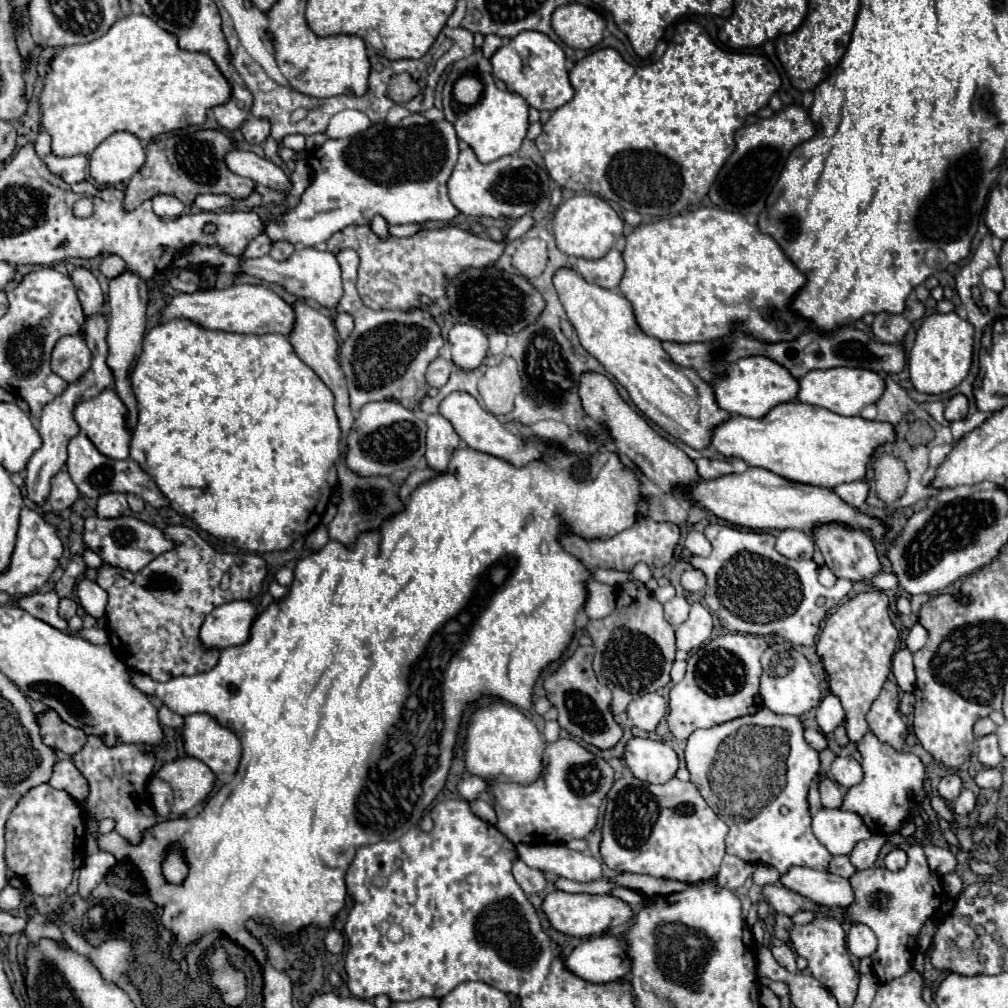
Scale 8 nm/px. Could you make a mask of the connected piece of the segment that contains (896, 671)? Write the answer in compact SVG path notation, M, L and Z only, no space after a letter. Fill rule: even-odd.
M899 649L893 655L893 675L901 691L911 693L915 687L915 671L913 671L913 655L909 649Z

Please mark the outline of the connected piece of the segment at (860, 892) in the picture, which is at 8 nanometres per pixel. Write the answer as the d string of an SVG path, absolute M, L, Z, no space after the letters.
M909 845L907 865L901 871L889 871L885 867L869 867L855 871L849 877L849 883L855 891L853 907L843 907L843 919L851 925L865 923L877 935L877 951L871 955L873 971L881 983L905 975L913 965L915 941L925 925L943 903L945 891L941 877L929 869L923 849L919 845Z

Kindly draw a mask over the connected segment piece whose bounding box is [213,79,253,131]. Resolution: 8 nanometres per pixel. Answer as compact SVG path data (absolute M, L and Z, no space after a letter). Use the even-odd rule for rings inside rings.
M229 79L233 85L233 95L225 105L219 105L213 109L217 123L227 129L227 131L235 131L241 127L241 123L245 123L245 119L251 117L251 107L253 107L253 97L251 93L237 85L233 79Z

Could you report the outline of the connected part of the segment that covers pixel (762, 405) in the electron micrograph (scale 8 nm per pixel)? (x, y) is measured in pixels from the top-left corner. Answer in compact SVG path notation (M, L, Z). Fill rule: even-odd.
M745 357L731 363L723 373L727 373L727 377L723 379L719 379L719 373L713 373L713 389L715 389L717 405L729 411L731 415L745 415L759 419L761 415L765 415L765 411L777 407L777 403L791 403L797 399L799 381L793 379L793 375L785 371L785 367L773 363L773 359Z

